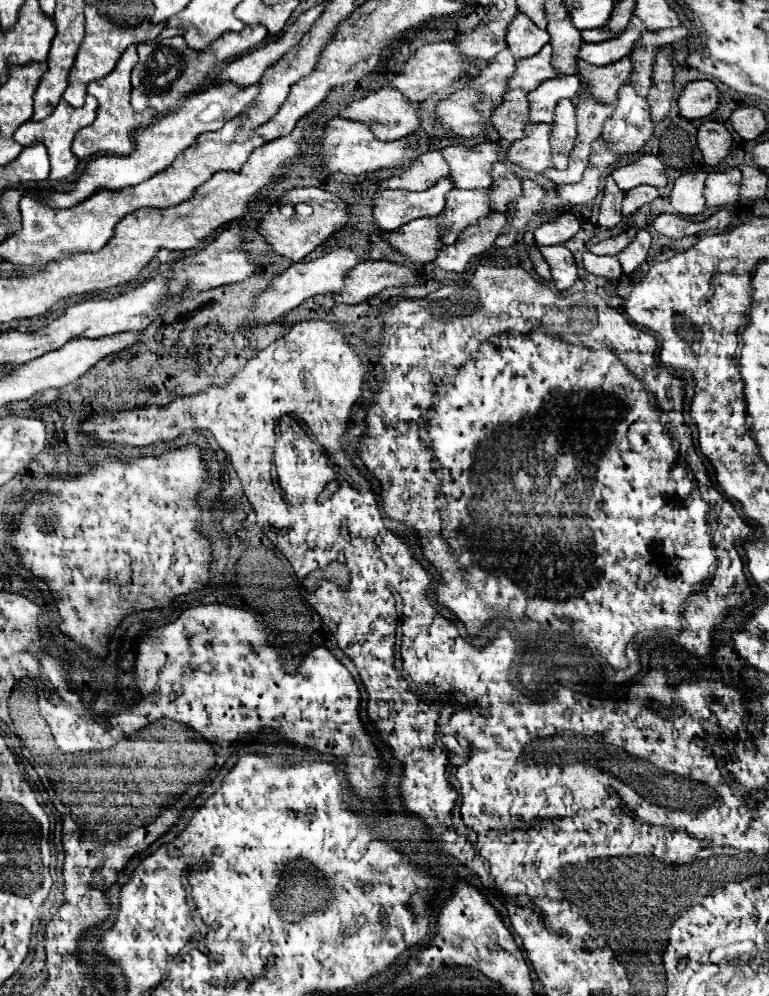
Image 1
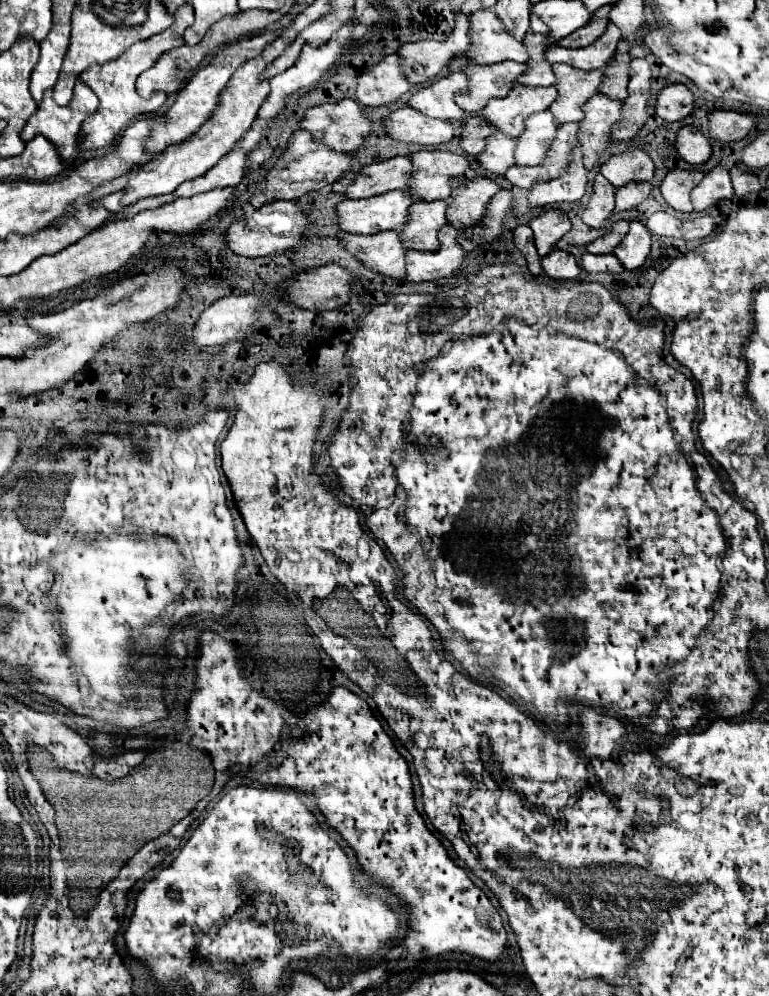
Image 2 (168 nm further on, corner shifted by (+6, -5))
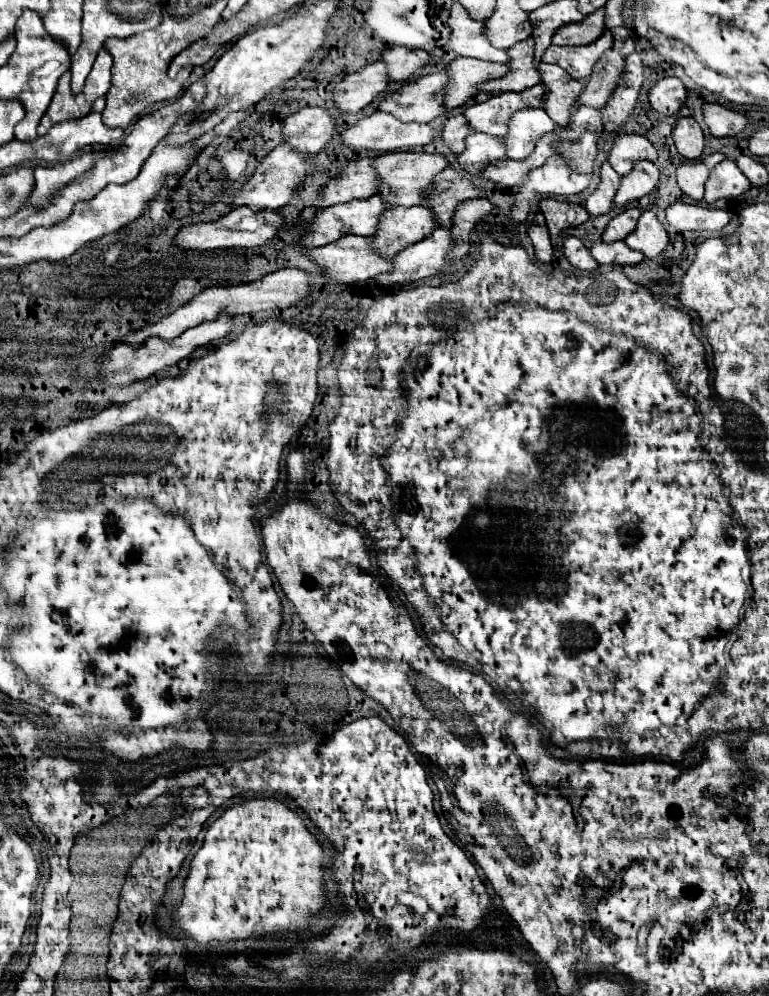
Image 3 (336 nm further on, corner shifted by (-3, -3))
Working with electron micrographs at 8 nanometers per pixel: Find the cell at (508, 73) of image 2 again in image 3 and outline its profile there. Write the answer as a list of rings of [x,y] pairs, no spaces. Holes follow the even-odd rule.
[[[454,58],[444,72],[448,72],[448,108],[458,108],[466,100],[474,98],[478,94],[476,86],[486,80],[500,78],[510,68],[506,64],[494,64],[478,58]]]

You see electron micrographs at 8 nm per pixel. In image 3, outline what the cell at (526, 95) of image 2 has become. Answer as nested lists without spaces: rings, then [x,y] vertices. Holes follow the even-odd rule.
[[[536,84],[522,92],[502,92],[488,98],[486,102],[468,106],[464,110],[464,116],[474,132],[484,132],[502,138],[508,132],[508,120],[512,112],[528,106],[542,106],[544,90],[544,84]]]

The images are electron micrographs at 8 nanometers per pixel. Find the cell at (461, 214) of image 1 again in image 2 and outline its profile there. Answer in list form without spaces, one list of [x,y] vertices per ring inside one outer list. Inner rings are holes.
[[[435,200],[435,202],[415,202],[411,206],[409,222],[401,232],[401,242],[407,250],[437,250],[439,240],[437,234],[441,226],[447,224],[445,212],[449,202]]]

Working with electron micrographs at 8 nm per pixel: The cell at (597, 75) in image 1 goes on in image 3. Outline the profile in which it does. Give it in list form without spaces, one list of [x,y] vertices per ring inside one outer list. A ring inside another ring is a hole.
[[[540,64],[542,84],[548,86],[548,96],[544,96],[544,110],[558,124],[566,126],[568,118],[576,106],[576,98],[584,88],[584,82],[568,78],[568,74],[554,64]]]

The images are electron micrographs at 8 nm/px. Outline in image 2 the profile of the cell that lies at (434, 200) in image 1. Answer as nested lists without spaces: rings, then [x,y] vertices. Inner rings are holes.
[[[393,190],[367,200],[343,200],[337,212],[345,232],[375,234],[383,230],[403,230],[409,220],[409,206],[415,202],[409,192]]]

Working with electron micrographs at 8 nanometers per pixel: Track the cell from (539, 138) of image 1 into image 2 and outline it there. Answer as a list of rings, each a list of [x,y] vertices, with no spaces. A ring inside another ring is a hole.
[[[495,132],[487,138],[487,150],[481,152],[477,158],[481,166],[493,174],[505,174],[507,168],[515,166],[515,138]]]

